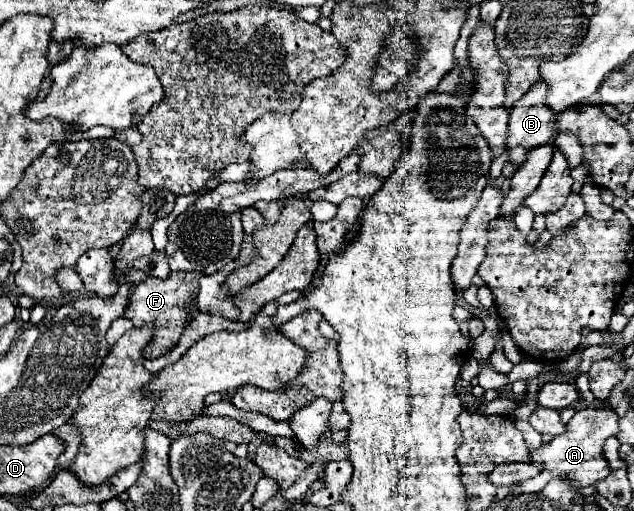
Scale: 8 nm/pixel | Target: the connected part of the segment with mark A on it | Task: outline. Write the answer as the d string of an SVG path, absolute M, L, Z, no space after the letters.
M584 408L578 410L572 420L566 426L566 432L560 436L554 436L550 444L542 444L536 450L530 450L530 462L540 468L540 474L536 478L524 480L518 488L514 488L510 494L526 494L526 492L540 492L546 482L550 482L552 476L560 476L572 482L572 486L592 486L598 480L608 476L608 462L604 462L602 446L608 436L616 434L618 430L618 414L614 410L596 410L596 408Z

